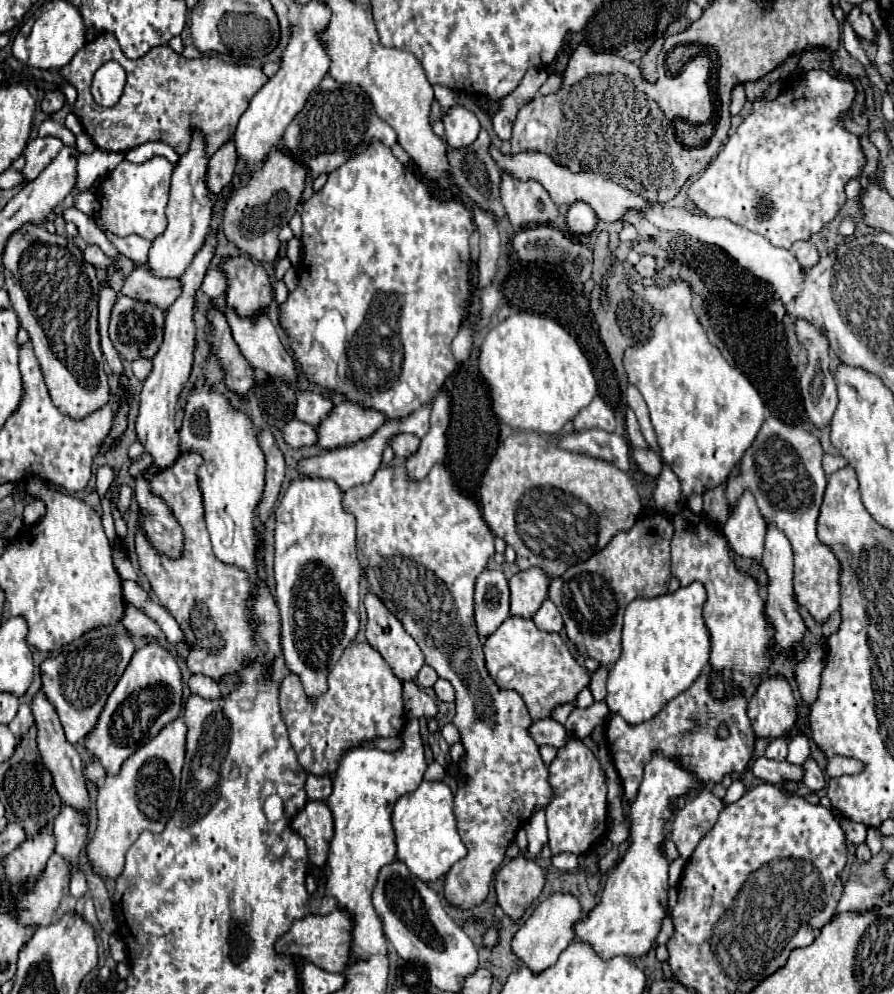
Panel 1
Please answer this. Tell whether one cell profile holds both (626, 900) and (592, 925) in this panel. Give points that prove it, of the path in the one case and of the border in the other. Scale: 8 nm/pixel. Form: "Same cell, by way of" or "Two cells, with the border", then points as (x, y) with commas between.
Same cell, by way of (593, 923)

